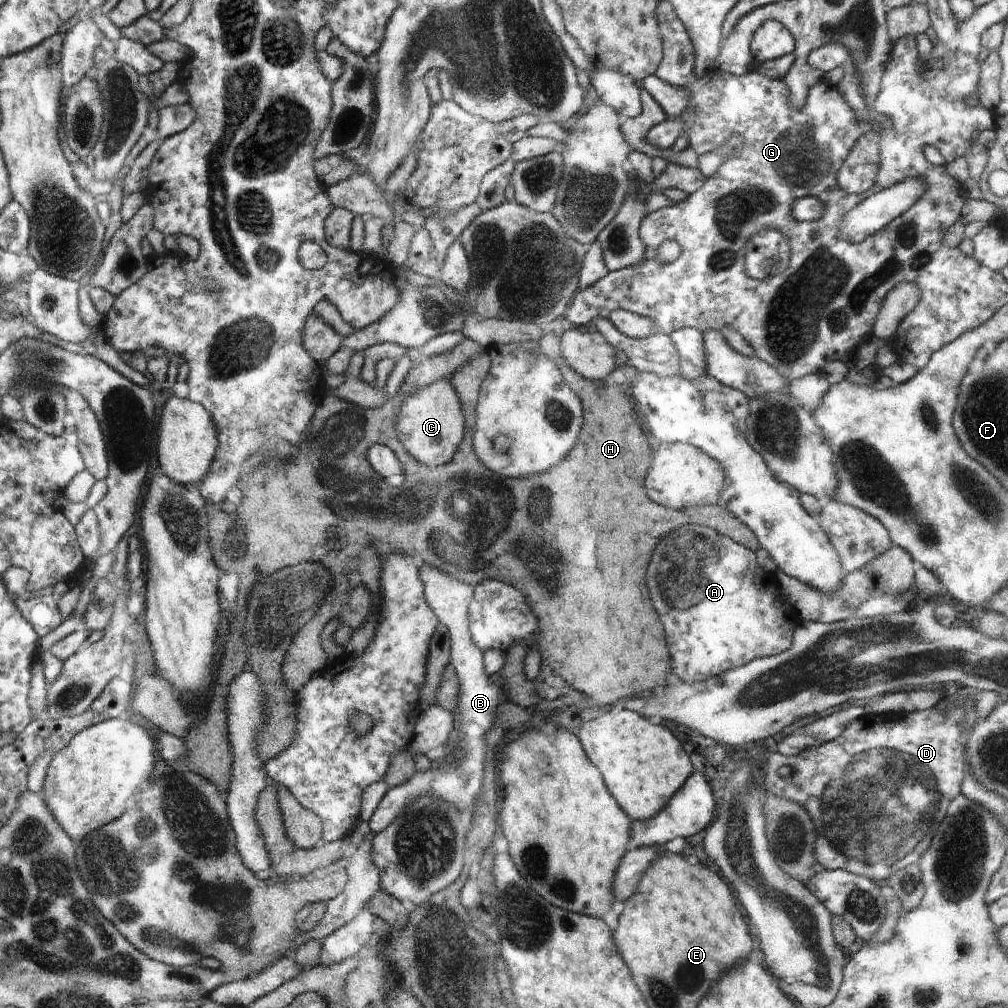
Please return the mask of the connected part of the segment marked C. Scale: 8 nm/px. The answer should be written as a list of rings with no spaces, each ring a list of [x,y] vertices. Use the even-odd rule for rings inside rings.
[[[450,376],[435,380],[407,396],[395,422],[395,431],[402,446],[427,467],[437,467],[453,459],[466,427],[461,402]]]

